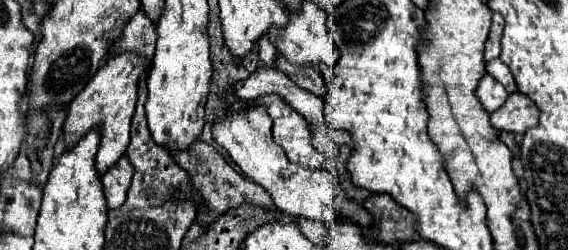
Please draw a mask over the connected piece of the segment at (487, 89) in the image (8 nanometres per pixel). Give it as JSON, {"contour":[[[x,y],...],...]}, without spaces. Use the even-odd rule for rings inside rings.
{"contour":[[[484,75],[484,79],[480,81],[480,85],[476,89],[476,95],[488,113],[494,113],[496,109],[500,109],[508,97],[506,89],[490,75]]]}

